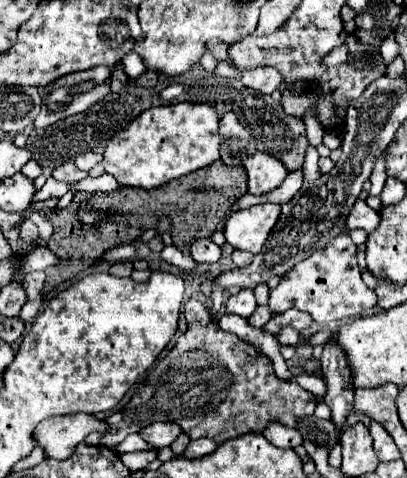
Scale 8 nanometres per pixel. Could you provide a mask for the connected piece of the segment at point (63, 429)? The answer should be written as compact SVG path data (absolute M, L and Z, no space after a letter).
M51 416L43 420L35 428L35 438L39 446L45 450L47 458L55 460L67 460L75 446L83 442L83 438L91 432L107 432L105 420L99 420L97 416Z

